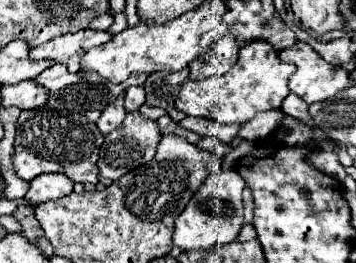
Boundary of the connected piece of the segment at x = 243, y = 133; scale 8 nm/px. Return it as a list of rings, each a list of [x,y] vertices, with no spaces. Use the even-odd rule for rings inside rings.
[[[282,109],[256,115],[254,119],[250,119],[248,123],[244,123],[240,127],[238,137],[246,139],[246,141],[262,141],[270,135],[270,131],[274,131],[274,127],[280,123],[280,119],[282,119]]]

